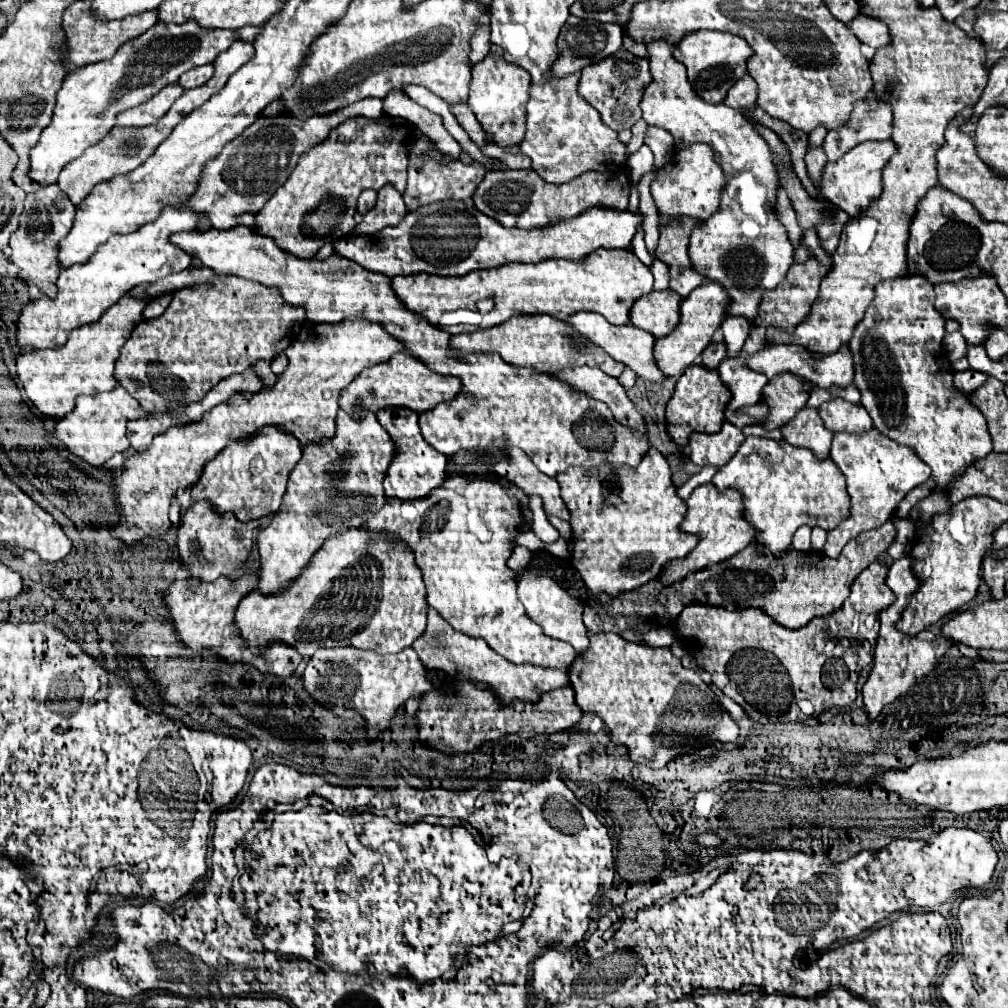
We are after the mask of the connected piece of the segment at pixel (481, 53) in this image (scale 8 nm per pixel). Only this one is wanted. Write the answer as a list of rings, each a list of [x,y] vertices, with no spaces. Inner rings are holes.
[[[485,17],[485,29],[477,29],[477,33],[471,37],[473,51],[471,51],[469,59],[473,63],[481,61],[481,57],[485,57],[485,53],[489,51],[489,45],[491,45],[491,41],[489,41],[489,17]]]

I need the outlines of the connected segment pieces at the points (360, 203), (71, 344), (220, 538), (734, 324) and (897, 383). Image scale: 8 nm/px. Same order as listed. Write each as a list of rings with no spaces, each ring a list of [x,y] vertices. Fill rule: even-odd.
[[[373,189],[363,191],[363,193],[359,195],[359,199],[357,199],[357,211],[359,211],[359,213],[369,211],[369,209],[375,205],[375,199],[377,199],[377,191],[373,191]]]
[[[125,295],[113,307],[109,307],[95,323],[75,329],[63,347],[21,353],[17,357],[17,377],[21,379],[21,385],[27,397],[35,403],[35,407],[47,417],[61,419],[73,411],[75,397],[79,393],[113,389],[113,369],[119,351],[129,339],[133,327],[143,321],[143,311],[147,303],[147,297]]]
[[[197,501],[189,505],[177,529],[177,549],[185,565],[189,565],[191,577],[199,577],[203,581],[215,581],[219,575],[231,577],[233,571],[247,561],[247,555],[253,547],[253,535],[259,527],[259,521],[241,523],[233,513],[217,513],[217,509],[209,501]]]
[[[729,315],[723,321],[723,339],[727,343],[727,355],[729,353],[737,353],[737,349],[741,349],[741,345],[745,343],[745,337],[749,333],[749,321],[745,321],[743,317],[737,315]]]
[[[909,275],[897,281],[879,283],[875,287],[873,303],[867,307],[865,317],[857,323],[853,339],[849,341],[861,403],[873,417],[875,429],[891,441],[913,449],[913,453],[931,467],[931,479],[937,483],[931,495],[921,499],[907,517],[917,531],[929,527],[933,515],[949,513],[951,501],[947,495],[947,485],[959,479],[973,461],[987,457],[993,451],[985,417],[961,391],[953,387],[953,367],[943,349],[945,319],[933,307],[933,293],[933,285],[929,285],[929,279],[923,275]]]

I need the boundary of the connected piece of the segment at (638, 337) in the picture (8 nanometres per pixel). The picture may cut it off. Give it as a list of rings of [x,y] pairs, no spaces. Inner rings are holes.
[[[577,313],[573,317],[569,317],[569,323],[589,341],[593,341],[595,345],[603,347],[611,357],[615,357],[617,361],[625,363],[629,369],[633,369],[641,379],[651,381],[651,383],[663,383],[667,381],[667,377],[661,373],[661,369],[655,363],[653,357],[653,345],[655,345],[655,337],[647,331],[637,329],[635,325],[625,325],[625,327],[617,327],[617,325],[609,325],[609,321],[605,321],[605,317],[601,317],[599,313]]]

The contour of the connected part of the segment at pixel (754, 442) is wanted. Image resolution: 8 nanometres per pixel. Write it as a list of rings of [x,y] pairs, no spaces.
[[[747,437],[735,457],[713,477],[719,489],[735,487],[745,499],[745,519],[757,529],[757,543],[767,545],[773,555],[791,545],[791,537],[801,525],[833,529],[849,515],[849,495],[845,475],[831,457],[819,459],[811,449],[795,447],[785,439]]]

